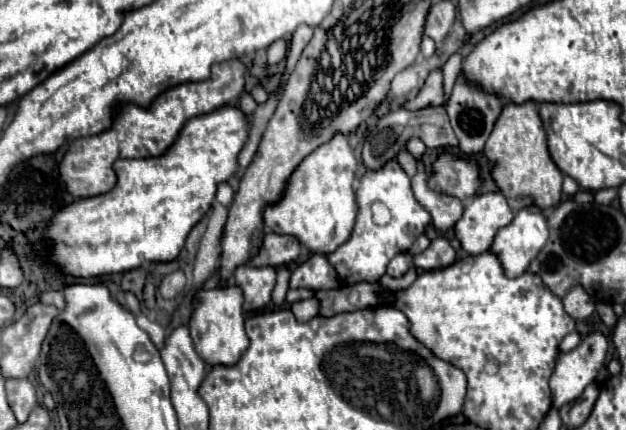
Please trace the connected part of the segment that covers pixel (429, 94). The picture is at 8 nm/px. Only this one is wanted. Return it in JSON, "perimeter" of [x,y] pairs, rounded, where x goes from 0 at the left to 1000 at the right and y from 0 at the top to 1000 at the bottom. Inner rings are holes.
{"perimeter":[[[690,165],[677,193],[677,202],[671,207],[671,216],[649,235],[645,253],[652,258],[668,258],[668,253],[677,253],[677,249],[700,249],[709,240],[709,226],[706,226],[706,170],[703,165]]]}

